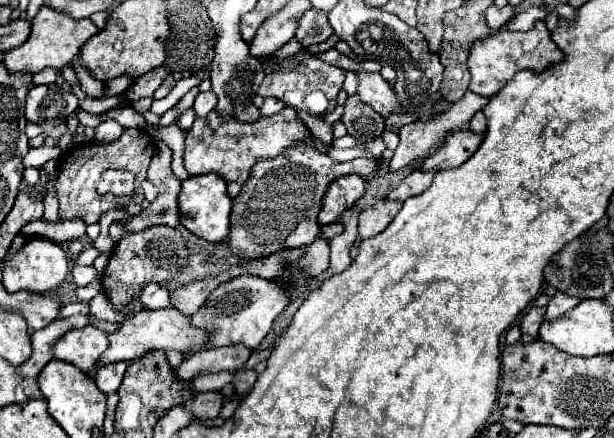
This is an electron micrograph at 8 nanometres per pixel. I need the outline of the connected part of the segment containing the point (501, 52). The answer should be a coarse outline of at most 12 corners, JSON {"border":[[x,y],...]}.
{"border":[[544,21],[492,31],[470,47],[470,91],[492,97],[520,69],[564,55]]}

